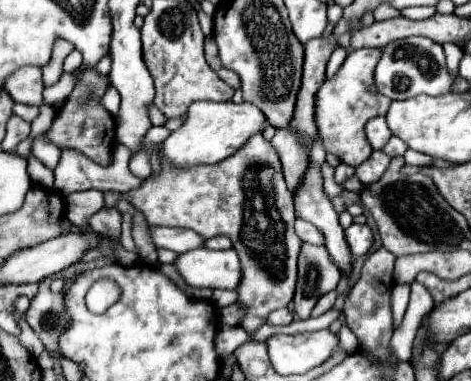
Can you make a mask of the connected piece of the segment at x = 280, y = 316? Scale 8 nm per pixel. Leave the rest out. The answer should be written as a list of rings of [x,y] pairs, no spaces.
[[[281,308],[281,310],[275,310],[273,314],[269,314],[267,318],[269,324],[277,324],[277,326],[285,326],[285,324],[291,324],[293,322],[293,312],[289,308]]]

